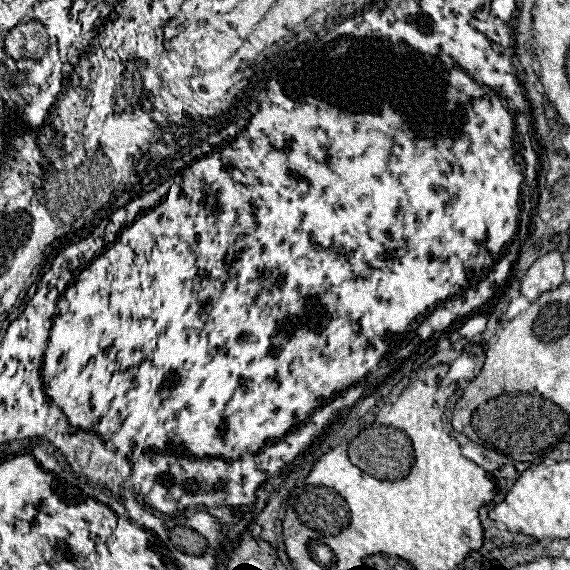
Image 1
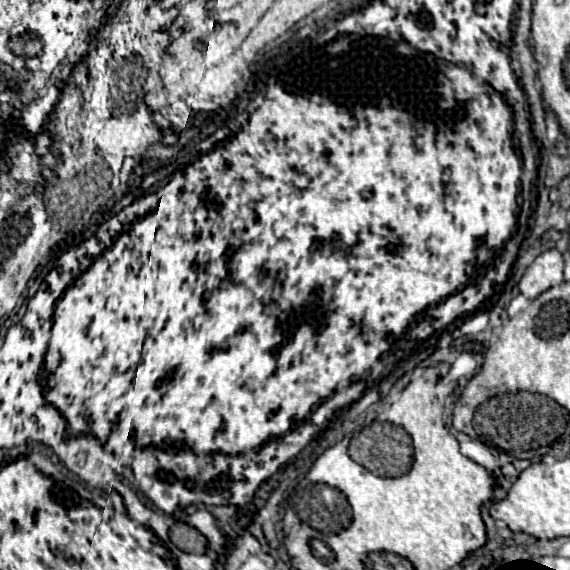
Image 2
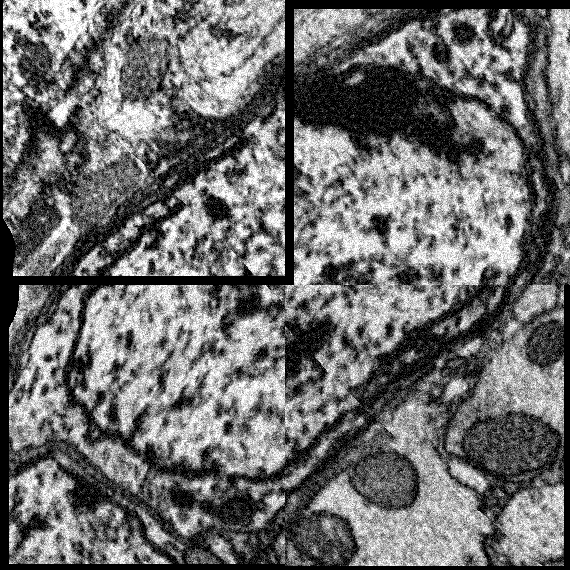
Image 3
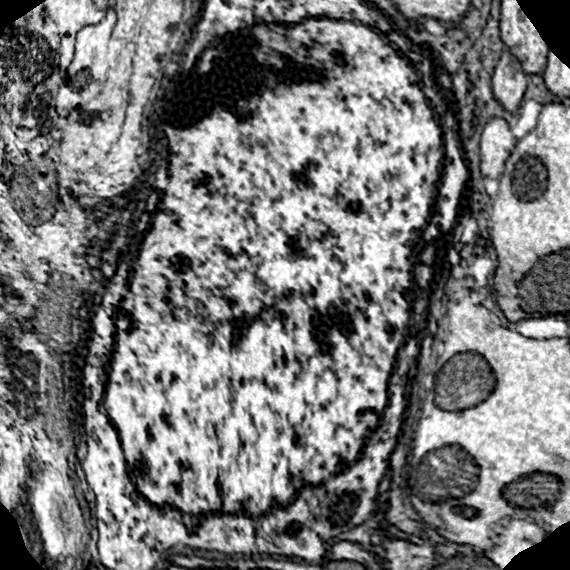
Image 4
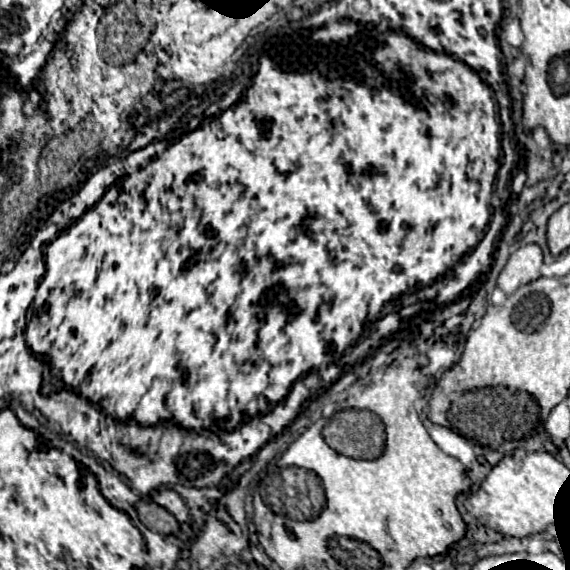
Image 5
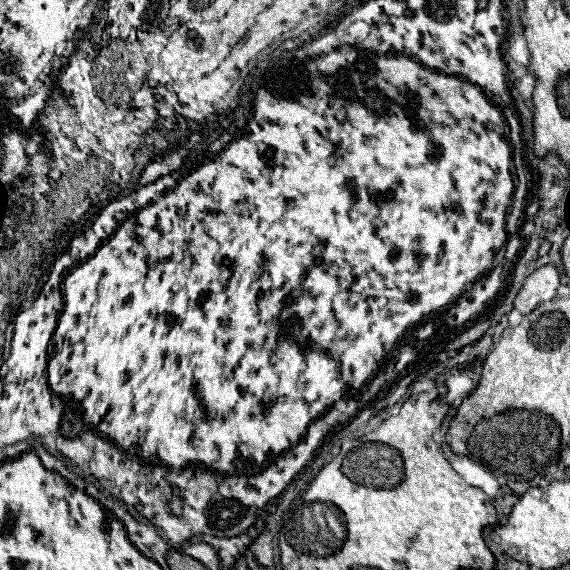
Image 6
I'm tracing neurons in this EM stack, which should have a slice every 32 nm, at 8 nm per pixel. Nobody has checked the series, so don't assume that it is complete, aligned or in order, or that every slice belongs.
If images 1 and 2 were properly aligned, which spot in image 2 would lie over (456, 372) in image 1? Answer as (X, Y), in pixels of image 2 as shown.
(457, 368)

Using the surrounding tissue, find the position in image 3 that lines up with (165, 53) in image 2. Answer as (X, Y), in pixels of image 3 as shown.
(182, 37)

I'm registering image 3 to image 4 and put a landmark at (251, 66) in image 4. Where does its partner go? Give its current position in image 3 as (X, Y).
(394, 109)

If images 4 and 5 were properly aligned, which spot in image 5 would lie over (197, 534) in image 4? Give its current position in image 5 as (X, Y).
(48, 396)

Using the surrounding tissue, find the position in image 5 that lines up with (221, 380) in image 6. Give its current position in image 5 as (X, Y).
(200, 347)

